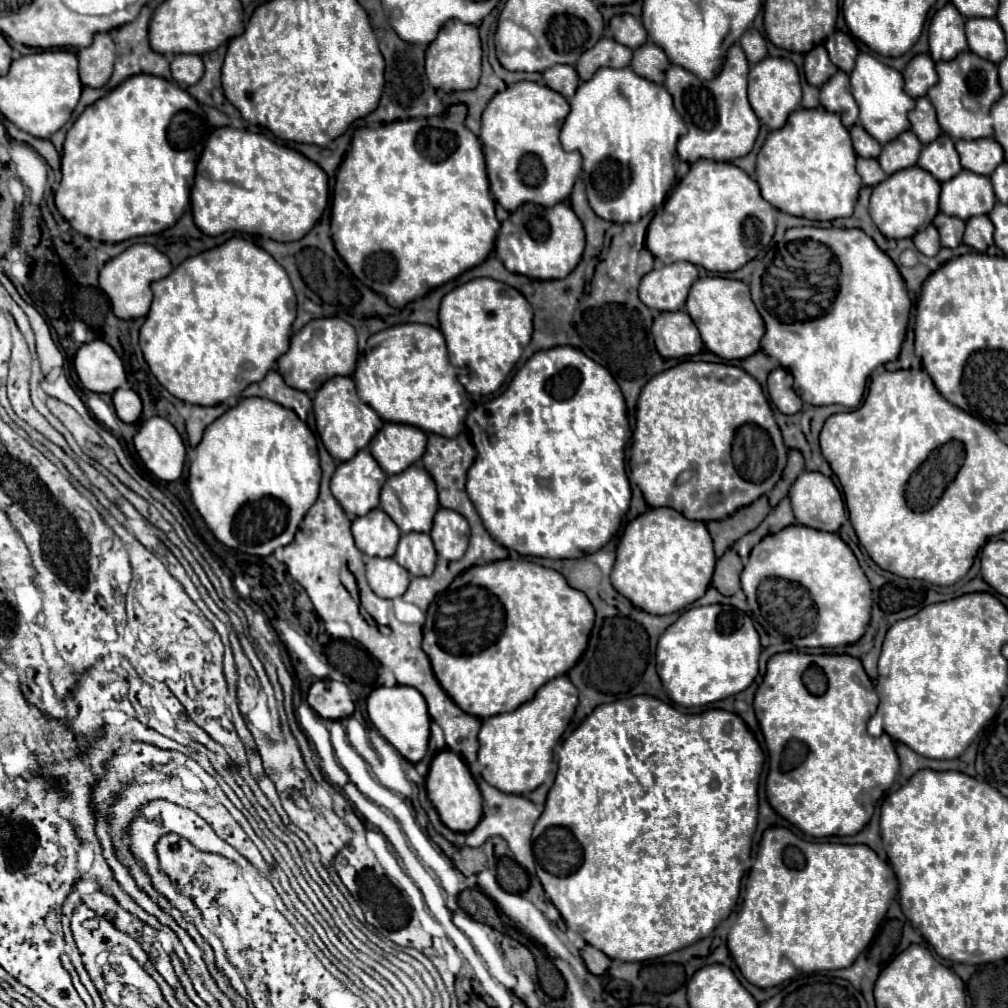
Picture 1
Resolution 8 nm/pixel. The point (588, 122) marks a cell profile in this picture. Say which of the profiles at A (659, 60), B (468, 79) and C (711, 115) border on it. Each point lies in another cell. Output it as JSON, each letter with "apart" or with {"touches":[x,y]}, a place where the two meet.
{"A":{"touches":[644,77]},"B":"apart","C":{"touches":[677,112]}}

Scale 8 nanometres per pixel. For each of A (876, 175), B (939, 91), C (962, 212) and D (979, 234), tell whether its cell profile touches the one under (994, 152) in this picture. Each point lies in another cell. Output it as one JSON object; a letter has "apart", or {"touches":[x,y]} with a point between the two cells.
{"A":"apart","B":{"touches":[973,139]},"C":{"touches":[976,173]},"D":"apart"}

